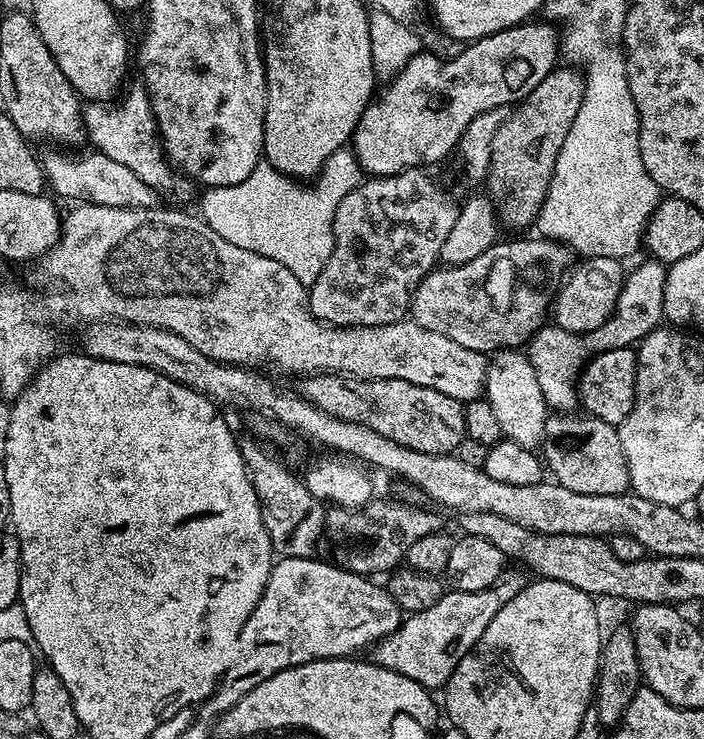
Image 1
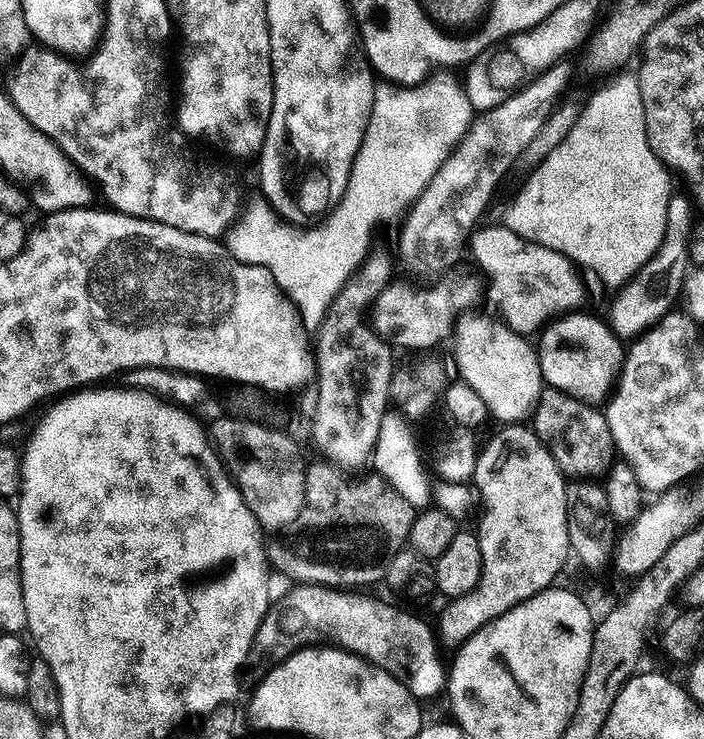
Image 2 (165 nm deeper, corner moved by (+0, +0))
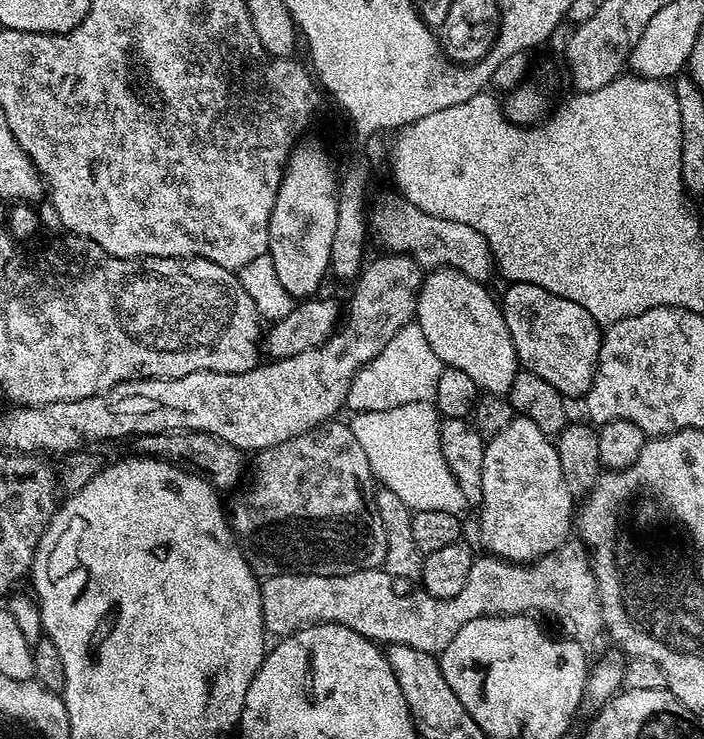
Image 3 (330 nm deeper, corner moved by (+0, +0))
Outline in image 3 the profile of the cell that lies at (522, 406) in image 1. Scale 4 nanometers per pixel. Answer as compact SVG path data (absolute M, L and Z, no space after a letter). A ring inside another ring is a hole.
M454 268L429 271L423 277L423 284L416 300L414 323L426 336L430 350L434 350L434 354L440 359L441 365L462 370L462 374L474 378L477 389L481 393L500 398L507 394L514 382L518 371L518 361L514 342L510 338L510 330L506 330L504 309L498 303L497 297L495 300L484 287L485 285L481 281L472 280Z

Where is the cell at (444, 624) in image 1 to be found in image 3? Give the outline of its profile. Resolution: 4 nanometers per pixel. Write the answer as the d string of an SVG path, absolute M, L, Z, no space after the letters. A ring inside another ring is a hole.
M513 418L510 426L506 426L506 430L502 430L502 434L498 434L498 438L494 438L485 443L484 457L482 458L482 498L478 505L478 511L480 511L480 540L488 547L485 549L487 549L491 555L501 560L515 562L523 566L528 566L546 556L551 556L553 552L564 547L566 541L569 539L570 533L573 531L574 504L572 508L572 500L574 501L574 494L566 486L566 478L562 478L562 462L558 462L555 443L553 443L549 436L542 434L542 430L538 430L538 426L534 426L534 422L530 422L527 418Z

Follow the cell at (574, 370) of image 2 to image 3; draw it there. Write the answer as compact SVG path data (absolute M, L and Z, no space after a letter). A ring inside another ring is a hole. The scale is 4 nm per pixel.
M512 282L507 287L504 300L502 296L504 321L514 342L519 367L550 382L565 398L587 397L600 361L601 325L576 302L550 294L542 286Z

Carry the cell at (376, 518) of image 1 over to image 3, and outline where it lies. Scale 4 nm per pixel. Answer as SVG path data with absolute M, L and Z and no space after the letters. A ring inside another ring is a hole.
M328 422L310 432L304 432L301 436L295 436L278 448L263 449L255 457L256 473L252 476L252 485L248 492L244 492L236 501L230 504L230 527L232 535L244 555L244 561L252 567L253 572L263 574L268 571L269 577L273 576L357 576L360 572L374 572L385 567L388 558L389 533L384 532L384 524L379 520L377 509L373 504L373 489L368 489L368 483L373 483L374 473L366 450L358 446L358 438L354 438L351 427L347 423L336 424Z

